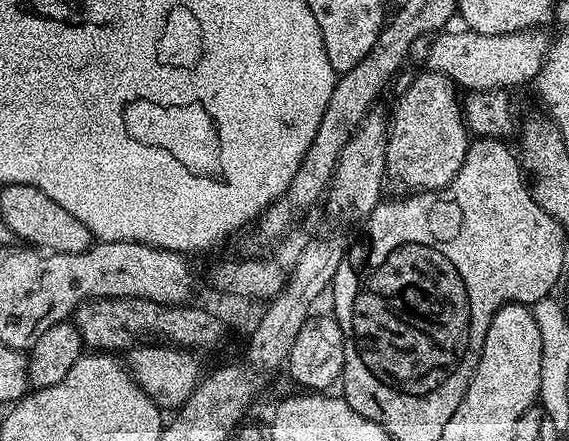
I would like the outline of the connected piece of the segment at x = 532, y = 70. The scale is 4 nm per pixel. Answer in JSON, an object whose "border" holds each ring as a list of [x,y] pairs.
{"border":[[[542,28],[523,29],[505,35],[481,35],[468,29],[447,29],[432,38],[430,53],[425,62],[430,72],[443,73],[456,86],[471,91],[488,93],[507,89],[509,85],[534,82],[538,77],[552,38],[547,38]]]}

